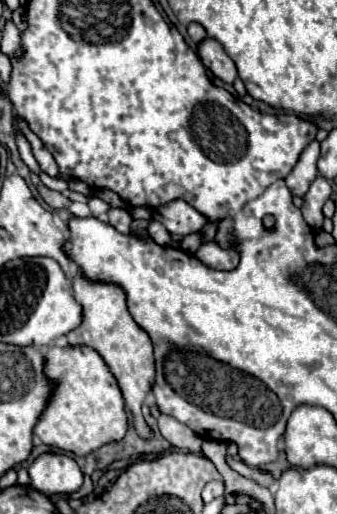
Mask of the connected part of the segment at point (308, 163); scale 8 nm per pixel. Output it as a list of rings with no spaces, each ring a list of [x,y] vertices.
[[[313,141],[306,150],[302,152],[302,158],[296,162],[294,170],[286,176],[286,186],[290,188],[292,194],[304,196],[312,180],[317,177],[317,161],[320,156],[320,143]]]

